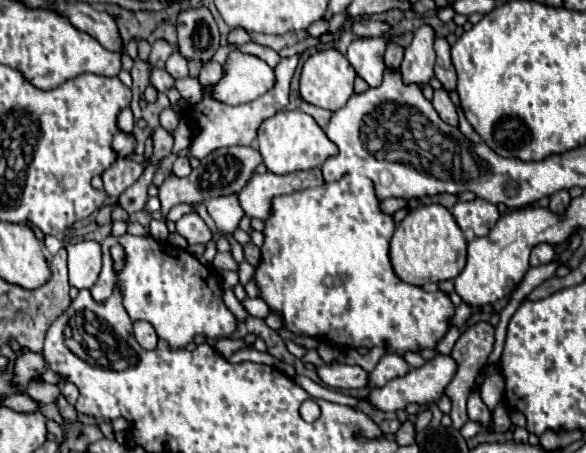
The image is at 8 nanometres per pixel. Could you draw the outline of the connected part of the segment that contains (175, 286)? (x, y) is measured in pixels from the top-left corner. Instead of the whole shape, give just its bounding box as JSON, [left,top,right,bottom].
[91,234,237,348]

